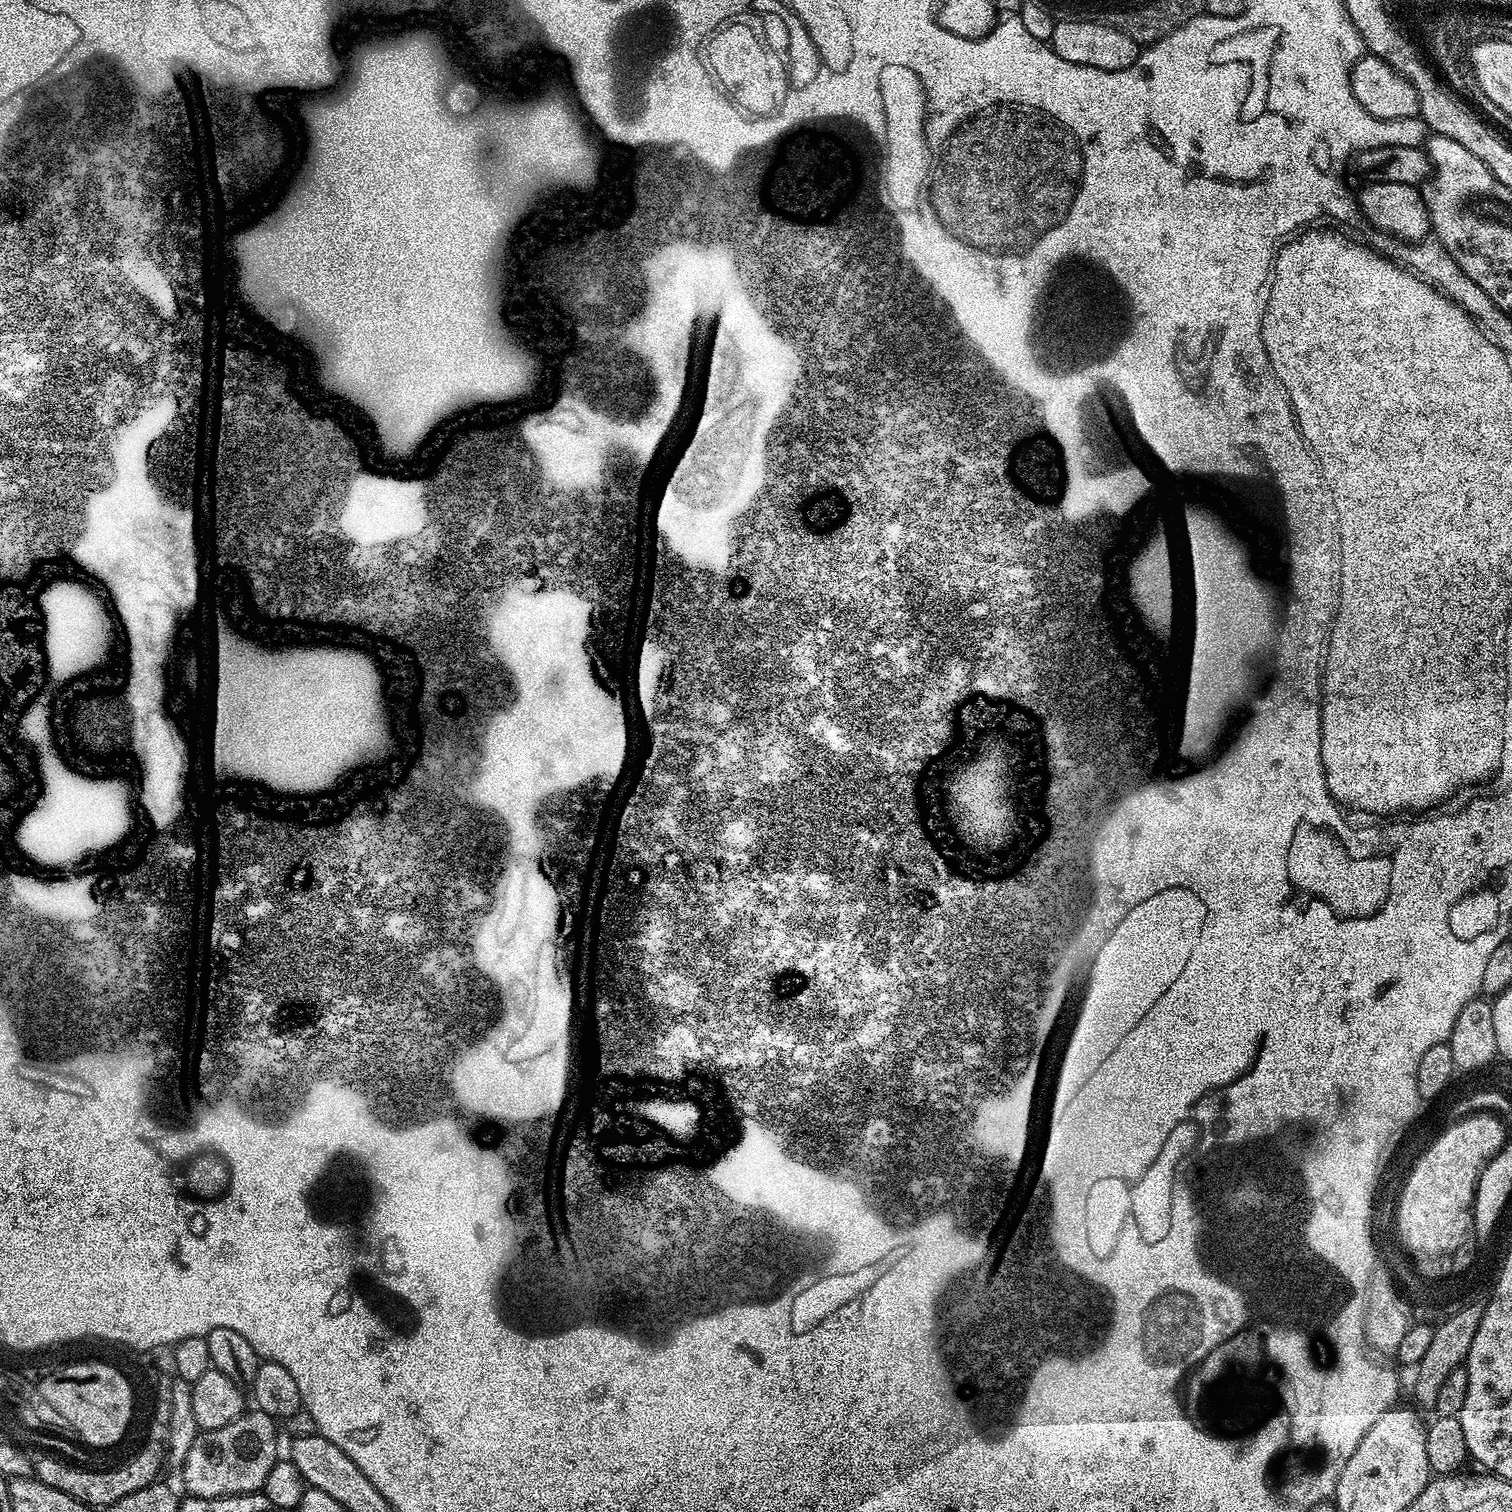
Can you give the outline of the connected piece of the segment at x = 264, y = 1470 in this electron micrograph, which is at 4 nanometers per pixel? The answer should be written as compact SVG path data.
M248 1410L230 1422L230 1426L209 1432L201 1431L182 1465L185 1493L198 1498L218 1498L261 1491L266 1474L270 1474L278 1459L276 1428L277 1421L265 1412Z

